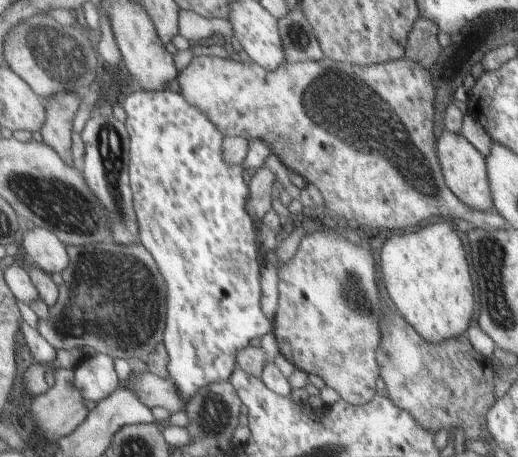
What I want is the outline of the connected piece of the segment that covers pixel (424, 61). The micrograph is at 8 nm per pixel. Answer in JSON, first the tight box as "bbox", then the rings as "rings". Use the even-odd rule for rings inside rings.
{"bbox":[405,18,439,68],"rings":[[[417,18],[413,30],[409,32],[409,43],[405,48],[405,58],[428,68],[439,58],[437,27],[431,21]]]}

